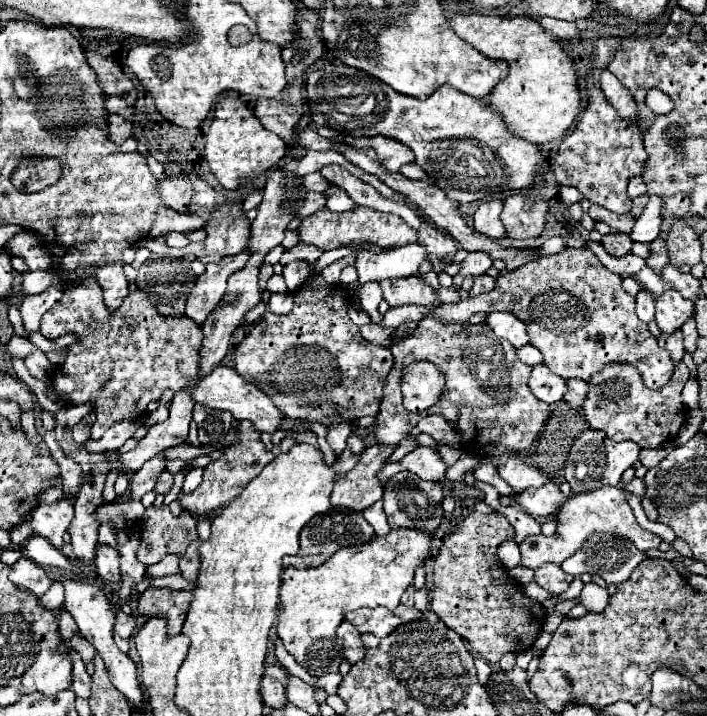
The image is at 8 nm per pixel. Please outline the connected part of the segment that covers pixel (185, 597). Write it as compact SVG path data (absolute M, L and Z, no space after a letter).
M148 587L144 595L136 601L136 609L144 617L164 617L168 621L168 635L174 637L182 631L190 601L192 601L190 591Z

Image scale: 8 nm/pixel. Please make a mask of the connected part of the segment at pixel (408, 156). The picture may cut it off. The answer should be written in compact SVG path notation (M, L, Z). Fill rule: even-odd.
M344 135L342 141L356 149L364 149L364 147L374 149L378 153L380 161L384 163L384 167L390 171L398 171L400 165L406 165L414 159L412 151L404 143L390 139L390 137L382 137L382 135L378 135L378 137L346 137Z

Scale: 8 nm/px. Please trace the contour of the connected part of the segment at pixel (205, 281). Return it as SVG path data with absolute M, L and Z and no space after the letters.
M244 249L236 257L224 257L220 263L206 265L206 273L198 277L186 305L186 315L192 317L196 325L202 325L208 313L218 305L218 301L226 293L228 277L246 267L250 253L250 249Z

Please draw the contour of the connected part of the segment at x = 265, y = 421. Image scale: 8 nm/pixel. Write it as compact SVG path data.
M218 365L210 375L202 377L200 383L194 387L194 401L208 405L212 409L222 409L222 411L230 411L234 415L234 419L238 421L250 421L258 433L274 433L276 429L280 429L282 421L286 419L286 415L250 381L244 381L244 377L240 377L234 369Z

